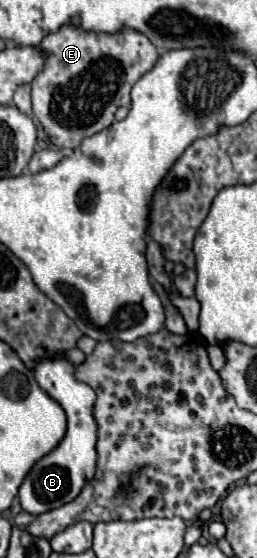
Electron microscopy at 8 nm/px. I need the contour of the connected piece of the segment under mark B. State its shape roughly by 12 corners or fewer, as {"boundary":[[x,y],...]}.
{"boundary":[[42,358],[32,372],[68,418],[60,444],[18,490],[38,516],[94,478],[94,390],[74,366]]}

